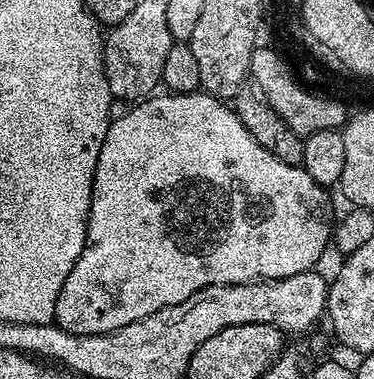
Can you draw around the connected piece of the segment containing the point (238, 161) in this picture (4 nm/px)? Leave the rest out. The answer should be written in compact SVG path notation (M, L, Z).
M201 90L197 92L167 91L166 96L151 94L145 100L139 100L127 112L122 112L111 119L108 134L104 134L104 146L100 146L100 158L96 162L96 174L92 186L92 202L90 203L90 221L86 231L86 245L72 266L72 274L64 282L60 290L60 298L56 302L54 319L59 328L68 330L77 336L99 336L120 330L134 320L148 318L148 314L156 314L156 310L164 310L168 306L176 306L201 288L217 284L249 284L255 280L279 280L292 274L309 272L314 264L332 244L332 219L330 220L330 200L326 197L327 189L312 178L305 168L280 162L274 154L268 154L244 130L238 115L229 103L218 100L215 96Z

